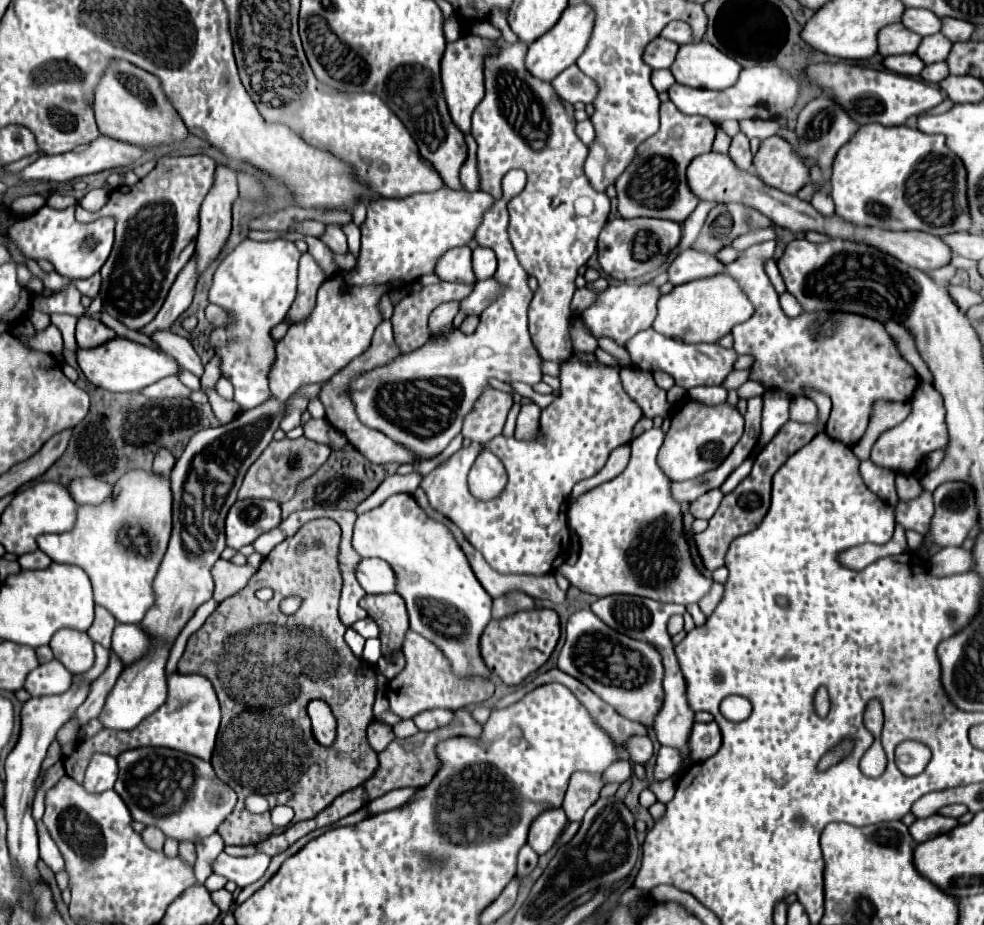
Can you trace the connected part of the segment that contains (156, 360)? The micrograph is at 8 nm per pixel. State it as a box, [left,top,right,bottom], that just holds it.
[76,336,180,392]

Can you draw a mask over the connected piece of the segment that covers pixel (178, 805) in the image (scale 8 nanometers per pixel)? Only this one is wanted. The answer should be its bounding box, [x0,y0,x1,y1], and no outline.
[114,748,237,844]

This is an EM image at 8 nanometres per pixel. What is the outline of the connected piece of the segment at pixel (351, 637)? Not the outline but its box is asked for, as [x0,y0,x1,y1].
[346,628,364,656]

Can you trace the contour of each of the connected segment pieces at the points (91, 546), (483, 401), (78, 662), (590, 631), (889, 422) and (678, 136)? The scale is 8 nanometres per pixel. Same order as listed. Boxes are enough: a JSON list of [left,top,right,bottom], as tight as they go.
[[36,470,172,624],[462,386,512,442],[48,628,94,674],[558,610,664,728],[856,402,911,460],[616,102,716,222]]

